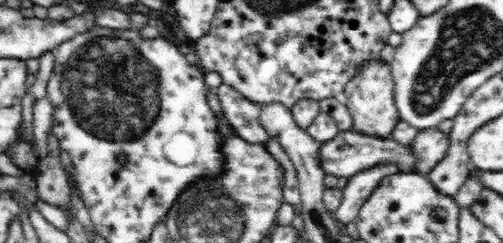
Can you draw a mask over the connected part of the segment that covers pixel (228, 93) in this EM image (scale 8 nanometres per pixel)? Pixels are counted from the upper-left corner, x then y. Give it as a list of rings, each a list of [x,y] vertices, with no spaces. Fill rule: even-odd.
[[[221,83],[215,90],[222,106],[224,120],[233,127],[236,135],[249,144],[266,147],[270,135],[260,124],[262,105],[248,100],[239,89]]]

